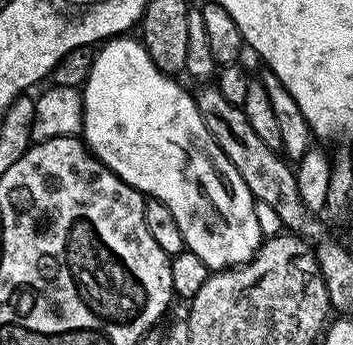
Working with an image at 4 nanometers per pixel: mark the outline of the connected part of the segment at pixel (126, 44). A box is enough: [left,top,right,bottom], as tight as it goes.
[81,36,261,271]

